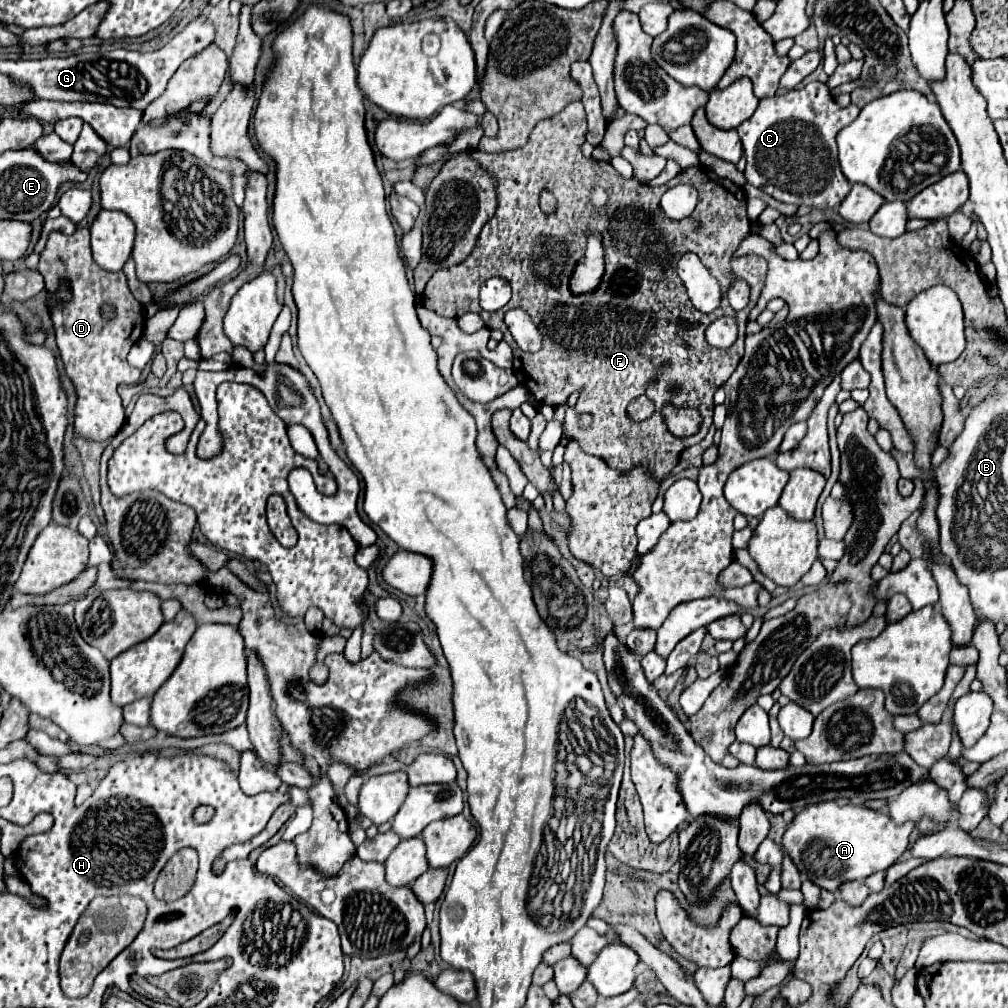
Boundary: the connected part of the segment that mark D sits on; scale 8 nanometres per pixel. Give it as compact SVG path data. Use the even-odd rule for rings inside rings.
M76 229L72 235L52 231L44 251L40 253L38 271L46 279L46 289L56 289L60 277L68 277L72 281L72 305L60 313L60 319L52 315L52 321L56 327L56 341L66 375L76 389L74 435L88 441L108 441L124 425L124 407L116 389L120 383L134 385L140 377L140 369L130 367L126 355L144 331L142 303L136 301L130 293L124 273L100 271L92 259L88 229ZM102 275L110 275L108 285L102 285ZM104 303L114 307L114 317L106 319L102 315Z

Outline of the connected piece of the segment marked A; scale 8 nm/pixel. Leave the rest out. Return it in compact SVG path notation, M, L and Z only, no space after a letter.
M834 801L814 803L802 809L788 825L782 837L784 853L794 861L802 877L822 889L834 891L840 883L866 879L872 873L886 871L908 849L908 837L914 825L908 821L896 825L888 815L860 805L836 805Z

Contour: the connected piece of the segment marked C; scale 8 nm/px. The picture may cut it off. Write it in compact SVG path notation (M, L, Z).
M818 81L808 83L802 89L792 89L788 93L762 99L754 115L738 127L738 135L742 139L746 155L746 171L744 171L746 181L782 203L790 203L796 207L806 205L814 209L836 209L850 193L850 183L842 177L834 139L838 131L848 123L852 123L858 113L860 109L854 103L844 109L838 107L828 87Z

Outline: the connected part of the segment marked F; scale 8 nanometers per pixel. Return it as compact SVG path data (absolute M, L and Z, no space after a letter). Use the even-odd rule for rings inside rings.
M574 101L566 105L558 115L540 121L532 131L528 145L522 149L502 151L502 153L486 153L480 149L470 151L470 157L488 175L496 179L498 207L494 217L482 227L472 253L462 263L452 267L442 267L432 275L432 279L428 281L422 293L422 303L442 317L458 319L468 311L480 313L486 327L500 329L504 333L504 341L514 351L516 377L536 397L536 401L558 407L558 405L564 405L574 391L582 391L576 407L566 407L566 433L570 439L580 443L582 451L586 451L588 455L602 457L608 463L608 467L618 469L620 473L628 473L632 471L632 467L644 467L648 473L652 473L652 477L656 477L656 481L662 481L678 463L680 453L688 445L700 443L712 425L712 411L714 411L712 397L714 397L714 391L722 387L726 379L734 373L736 365L742 359L746 319L764 287L766 261L756 255L734 257L734 251L738 249L742 237L750 233L750 221L746 217L746 197L738 185L734 185L728 179L720 179L712 169L708 171L706 167L692 167L692 169L684 169L670 183L662 187L648 187L644 183L638 183L636 179L624 179L608 161L586 159L580 149L584 145L584 137L586 137L586 113L582 103ZM678 183L692 185L694 189L698 189L698 195L700 195L700 201L694 209L694 217L686 217L682 221L674 221L666 217L660 207L660 197L664 195L664 191ZM596 187L602 187L608 193L608 205L604 205L602 209L596 209L588 203L588 193L594 191ZM542 189L548 189L556 197L554 213L542 211L540 207ZM696 225L702 225L702 233L694 231ZM592 231L598 231L602 235L606 269L600 285L594 291L574 295L570 291L570 275L574 273L574 267L578 265L578 261L584 257L584 247L586 247L584 237ZM686 251L692 251L702 259L706 269L718 279L724 291L728 289L726 271L734 271L736 277L746 279L752 287L752 297L748 307L742 311L734 311L728 305L728 311L714 311L714 313L702 313L694 309L694 305L686 295L686 287L676 273L676 261ZM490 277L504 277L512 285L512 299L504 309L494 313L486 313L478 305L478 289ZM516 307L526 309L542 333L542 349L536 353L522 351L518 355L518 347L504 323L504 313ZM724 315L736 315L738 339L732 347L718 349L706 341L704 331L708 329L710 323L714 323L718 317L724 317ZM696 321L702 321L702 325L692 327ZM666 359L672 361L672 371L662 373L656 385L644 387L646 379L654 375L658 363ZM642 393L646 393L646 397L652 399L656 411L650 419L632 421L626 409ZM664 403L674 403L676 407L696 407L696 411L702 415L700 431L690 439L674 437L666 429L660 417L660 407ZM578 411L588 411L594 415L594 423L590 429L578 427L576 423Z

